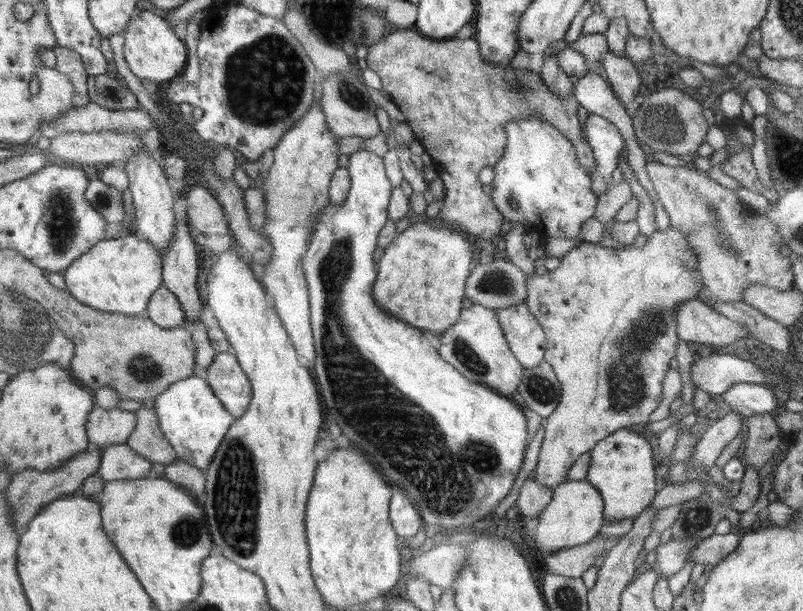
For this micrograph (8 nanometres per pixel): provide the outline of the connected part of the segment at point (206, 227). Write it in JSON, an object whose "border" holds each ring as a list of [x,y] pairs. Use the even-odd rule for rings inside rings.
{"border":[[[192,186],[184,191],[183,196],[187,200],[187,224],[198,228],[205,236],[229,233],[223,206],[208,192],[208,189]]]}

